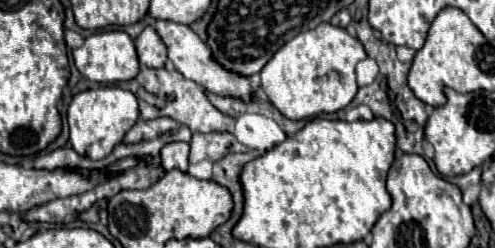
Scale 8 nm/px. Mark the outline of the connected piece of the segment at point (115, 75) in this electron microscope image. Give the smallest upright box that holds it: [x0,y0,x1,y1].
[73,30,139,84]

